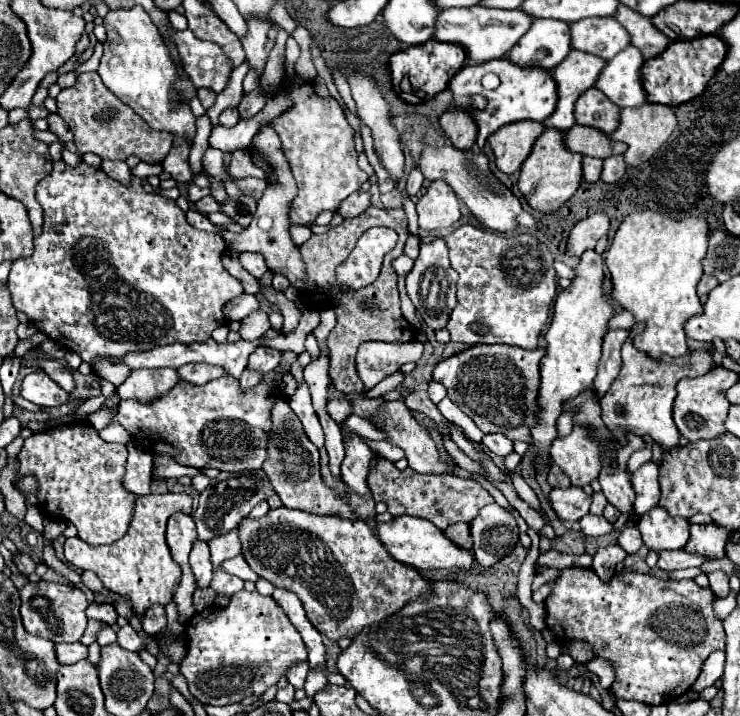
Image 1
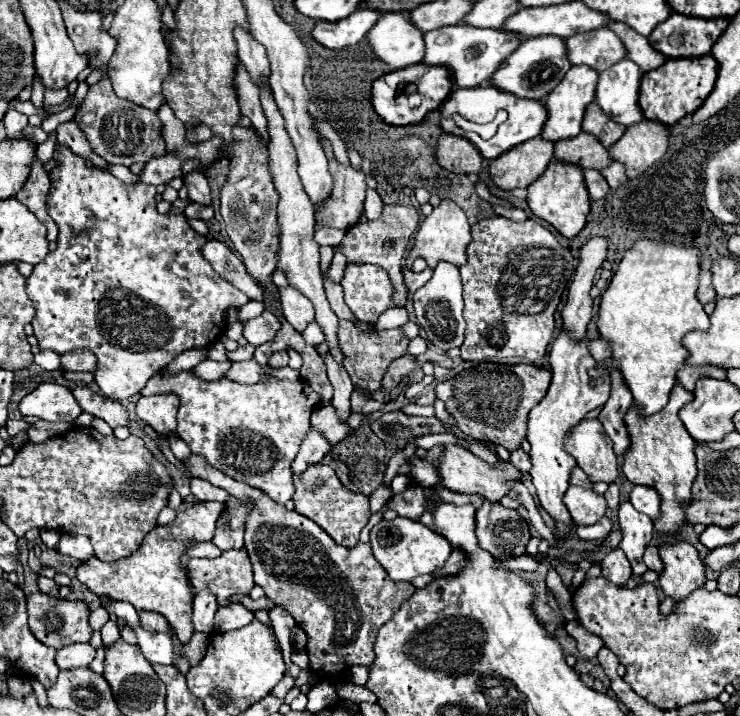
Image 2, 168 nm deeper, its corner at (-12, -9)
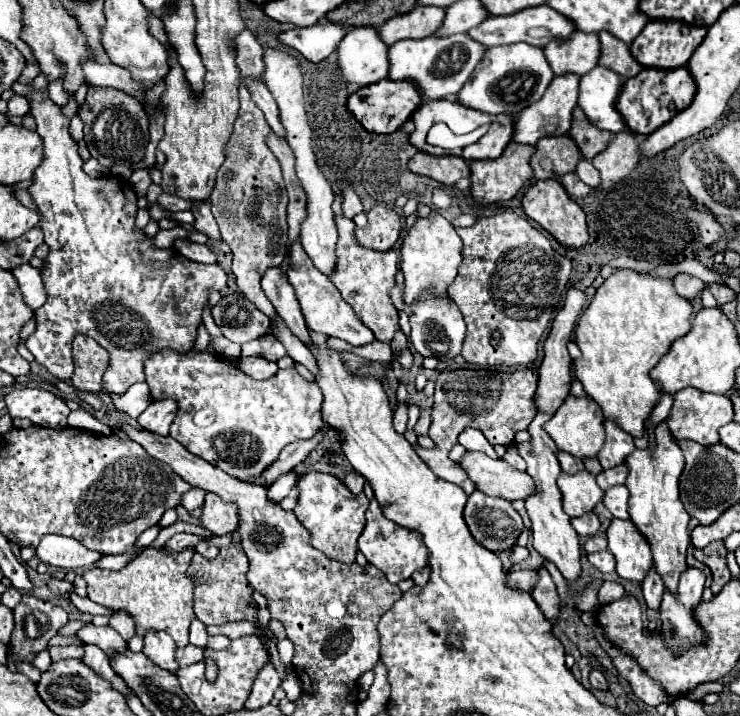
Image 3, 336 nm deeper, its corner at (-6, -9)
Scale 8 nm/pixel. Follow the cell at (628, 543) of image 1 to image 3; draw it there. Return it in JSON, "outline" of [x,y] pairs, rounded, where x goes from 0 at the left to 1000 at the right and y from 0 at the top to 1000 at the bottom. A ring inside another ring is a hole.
{"outline":[[[884,793],[876,799],[876,804],[873,804],[870,816],[868,816],[868,830],[870,830],[870,844],[878,852],[889,852],[892,849],[897,821],[895,821],[895,807],[889,804],[889,799],[884,799]]]}

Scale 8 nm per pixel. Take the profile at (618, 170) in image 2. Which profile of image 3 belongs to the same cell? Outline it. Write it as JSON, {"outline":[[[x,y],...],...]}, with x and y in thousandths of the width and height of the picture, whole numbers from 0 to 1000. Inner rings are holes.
{"outline":[[[784,223],[776,240],[778,240],[778,246],[781,246],[789,257],[795,257],[797,263],[805,263],[805,260],[808,260],[811,246],[808,246],[808,240],[805,240],[805,235],[800,232],[797,223]]]}

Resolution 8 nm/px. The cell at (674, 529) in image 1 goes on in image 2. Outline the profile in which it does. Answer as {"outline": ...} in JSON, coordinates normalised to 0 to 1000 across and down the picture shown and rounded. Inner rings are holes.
{"outline":[[[916,754],[911,760],[892,760],[892,782],[897,796],[892,802],[892,818],[900,832],[922,838],[935,824],[954,813],[954,793],[946,782],[943,768],[927,757]]]}

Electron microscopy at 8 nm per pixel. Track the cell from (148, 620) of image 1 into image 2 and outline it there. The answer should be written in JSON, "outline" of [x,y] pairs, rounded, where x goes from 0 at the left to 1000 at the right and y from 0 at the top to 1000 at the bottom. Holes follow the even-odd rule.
{"outline":[[[195,855],[195,858],[189,858],[189,866],[200,883],[230,883],[230,869],[219,858]]]}

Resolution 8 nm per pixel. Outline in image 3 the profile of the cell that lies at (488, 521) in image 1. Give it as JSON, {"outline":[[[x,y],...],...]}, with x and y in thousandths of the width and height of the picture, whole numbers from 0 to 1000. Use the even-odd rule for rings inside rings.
{"outline":[[[638,687],[627,707],[627,726],[646,760],[665,771],[689,768],[708,732],[686,698]]]}

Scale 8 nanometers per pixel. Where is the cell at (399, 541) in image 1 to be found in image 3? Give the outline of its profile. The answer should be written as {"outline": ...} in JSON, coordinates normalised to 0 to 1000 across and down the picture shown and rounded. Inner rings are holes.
{"outline":[[[503,698],[495,712],[495,737],[484,754],[484,765],[495,777],[495,782],[503,791],[514,793],[530,816],[538,816],[538,813],[554,807],[562,796],[573,793],[576,782],[578,782],[578,771],[576,771],[576,763],[570,760],[568,749],[559,749],[559,743],[549,743],[543,735],[522,726],[514,712],[514,704],[508,698]]]}

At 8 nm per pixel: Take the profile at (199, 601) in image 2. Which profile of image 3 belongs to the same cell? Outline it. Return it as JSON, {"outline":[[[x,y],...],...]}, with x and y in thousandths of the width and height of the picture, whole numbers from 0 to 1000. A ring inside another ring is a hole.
{"outline":[[[262,866],[257,874],[257,899],[268,902],[268,905],[278,905],[278,899],[281,899],[278,874],[270,866]]]}

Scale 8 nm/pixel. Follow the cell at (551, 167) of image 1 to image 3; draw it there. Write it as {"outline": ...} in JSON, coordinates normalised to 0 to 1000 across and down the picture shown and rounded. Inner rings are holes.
{"outline":[[[727,251],[722,254],[708,277],[705,277],[705,288],[714,304],[724,307],[738,324],[743,324],[759,344],[781,349],[786,344],[792,344],[795,338],[795,316],[792,316],[792,302],[786,296],[786,291],[770,279],[770,274],[765,274],[765,268],[759,268],[759,263],[754,263],[754,251]]]}

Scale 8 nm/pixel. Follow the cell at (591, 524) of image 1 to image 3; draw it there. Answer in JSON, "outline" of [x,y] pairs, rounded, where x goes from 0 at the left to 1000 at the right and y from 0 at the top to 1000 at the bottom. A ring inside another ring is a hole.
{"outline":[[[795,715],[795,718],[789,718],[789,721],[773,723],[770,732],[773,732],[773,737],[781,743],[781,749],[786,749],[786,751],[803,749],[803,746],[808,746],[808,740],[811,740],[811,726],[808,726],[808,721],[805,721],[803,715]]]}

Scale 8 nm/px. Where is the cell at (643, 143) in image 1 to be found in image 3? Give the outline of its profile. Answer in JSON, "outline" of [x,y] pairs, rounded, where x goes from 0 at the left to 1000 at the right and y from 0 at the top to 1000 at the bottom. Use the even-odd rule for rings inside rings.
{"outline":[[[838,184],[830,190],[830,196],[822,201],[816,212],[811,212],[800,229],[811,240],[811,260],[808,265],[822,265],[835,251],[846,249],[859,232],[862,232],[862,201],[868,198],[868,190],[857,184]]]}

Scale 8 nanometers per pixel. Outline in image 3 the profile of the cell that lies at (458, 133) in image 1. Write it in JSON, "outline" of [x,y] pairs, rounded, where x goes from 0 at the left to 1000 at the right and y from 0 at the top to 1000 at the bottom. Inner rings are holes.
{"outline":[[[562,212],[554,223],[551,223],[551,237],[565,243],[565,246],[581,246],[584,251],[600,257],[600,260],[616,260],[624,249],[635,246],[632,237],[632,226],[622,223],[619,218],[576,218],[576,212]]]}

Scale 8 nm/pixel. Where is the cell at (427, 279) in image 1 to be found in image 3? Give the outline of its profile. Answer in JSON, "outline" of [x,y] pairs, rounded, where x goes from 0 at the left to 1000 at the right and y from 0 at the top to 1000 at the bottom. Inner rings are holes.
{"outline":[[[603,413],[603,419],[592,419],[592,425],[586,425],[586,419],[570,419],[570,425],[554,425],[549,430],[549,439],[557,453],[554,480],[559,483],[559,489],[565,494],[570,494],[573,500],[586,497],[597,506],[611,503],[622,494],[624,475],[630,466],[630,453],[627,453],[624,439],[619,436],[619,427],[614,425],[614,419],[608,419],[605,413]]]}

